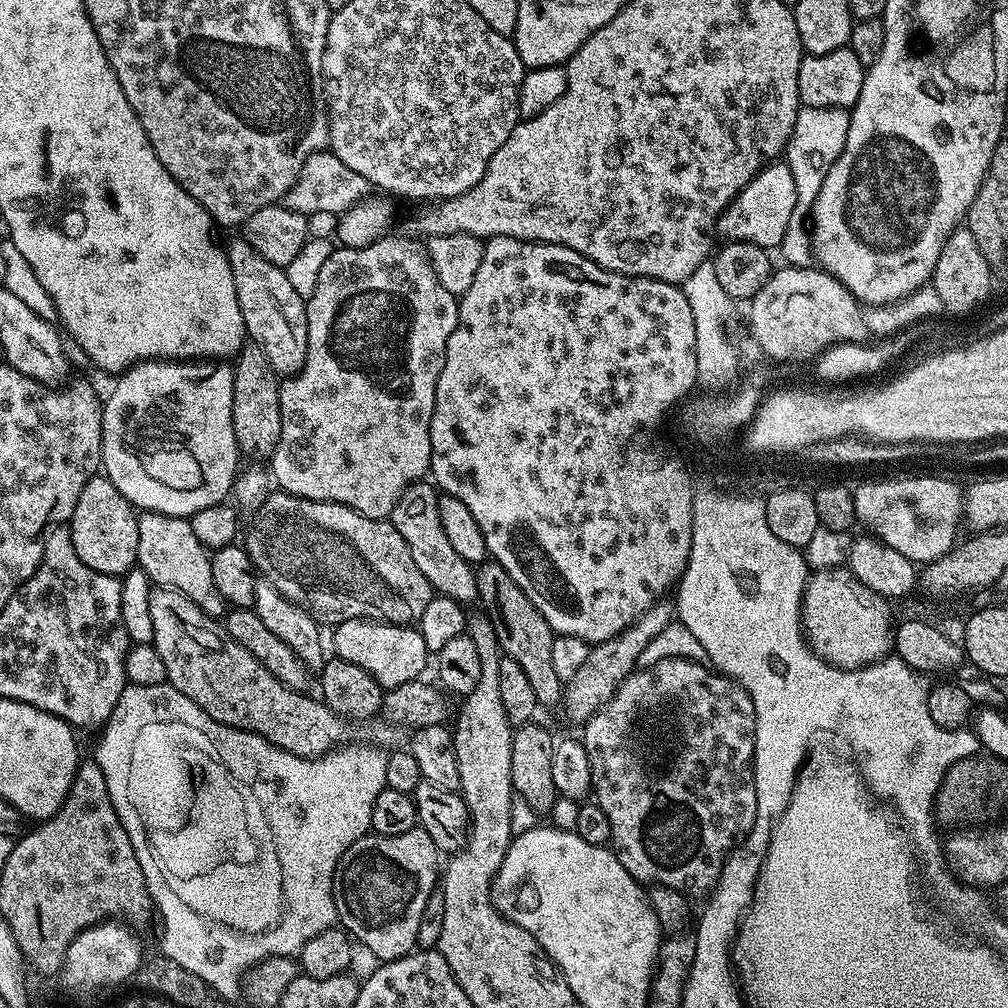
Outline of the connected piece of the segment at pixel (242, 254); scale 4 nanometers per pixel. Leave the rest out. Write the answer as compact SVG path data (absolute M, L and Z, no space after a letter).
M237 238L226 244L226 255L230 262L230 274L234 274L234 286L238 306L242 310L242 322L247 339L262 346L270 366L274 366L277 376L287 378L295 376L306 362L308 345L308 323L305 297L290 286L287 271L274 262L266 262L258 250L248 240Z

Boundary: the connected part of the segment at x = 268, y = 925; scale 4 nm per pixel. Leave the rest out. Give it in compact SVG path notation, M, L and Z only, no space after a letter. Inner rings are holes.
M165 682L158 686L138 686L128 684L118 698L118 706L110 714L108 723L99 733L100 745L96 748L94 759L102 774L106 774L106 786L110 790L111 804L123 829L130 838L138 862L142 866L146 880L149 901L158 908L160 920L164 923L164 937L160 940L159 951L169 956L178 966L186 966L190 974L198 974L202 982L216 991L219 996L236 1000L236 991L240 988L240 979L261 961L270 957L292 956L322 930L337 923L336 907L332 897L332 879L339 869L342 854L354 846L362 837L369 835L372 826L374 798L382 794L386 787L386 755L376 748L343 747L333 750L326 756L305 758L295 756L262 738L253 732L243 732L226 726L210 714L206 714L186 694L174 690Z

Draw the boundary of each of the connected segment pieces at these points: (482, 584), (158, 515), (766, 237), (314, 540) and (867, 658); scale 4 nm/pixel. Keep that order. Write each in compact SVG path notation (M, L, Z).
M485 562L475 569L476 585L478 586L479 601L483 604L483 611L496 631L496 643L500 645L500 651L508 656L518 666L522 666L522 671L530 681L530 687L534 690L534 698L541 709L552 708L556 703L563 701L566 696L565 681L558 678L557 671L554 670L550 646L554 635L552 627L542 618L542 614L526 598L526 594L506 574L506 570L501 564L495 562Z
M141 511L137 515L136 521L138 522L138 554L136 555L136 562L138 567L152 579L153 585L156 588L174 590L178 594L190 598L190 602L194 602L194 606L198 606L208 616L213 618L223 617L226 612L226 605L222 594L218 594L218 586L214 586L212 557L209 549L205 548L202 542L198 542L198 534L194 534L191 519L183 516L167 516L161 512Z
M773 162L765 164L764 169L728 203L727 208L716 220L715 231L719 235L721 232L725 236L723 239L728 242L750 242L756 244L759 248L779 249L782 238L786 234L786 226L790 226L790 214L794 214L795 201L794 174L790 174L787 163Z
M279 490L269 495L258 512L252 534L246 541L251 556L260 556L260 560L276 564L280 572L288 572L288 576L296 576L296 580L304 580L304 584L328 584L328 588L340 588L340 592L348 592L348 596L356 596L356 600L380 608L380 612L384 612L384 621L389 624L411 625L408 616L414 622L422 618L422 610L426 610L426 602L432 600L434 590L430 582L426 582L426 574L418 570L410 555L410 546L406 546L406 538L398 534L391 519L371 520L341 504L307 500Z
M847 568L815 573L804 591L801 617L813 649L838 668L858 669L883 659L892 648L889 604L858 582Z

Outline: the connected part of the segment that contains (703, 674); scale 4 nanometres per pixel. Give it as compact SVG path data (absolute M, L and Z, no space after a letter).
M668 657L658 661L649 668L639 668L616 688L616 693L602 704L597 712L593 712L583 725L582 743L590 758L590 774L592 775L592 792L595 803L602 806L606 818L610 818L610 847L616 853L618 862L626 866L628 873L641 885L661 884L695 898L699 892L711 893L718 878L722 874L724 859L736 847L742 834L746 834L756 821L756 791L752 777L752 755L754 754L754 738L756 737L756 715L754 702L744 687L730 676L717 674L707 663L696 663L682 657Z

